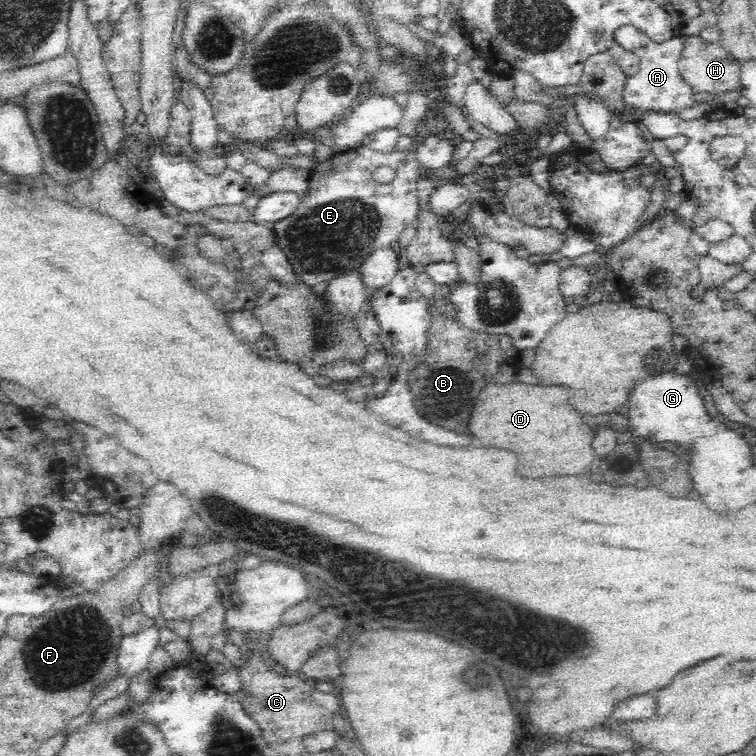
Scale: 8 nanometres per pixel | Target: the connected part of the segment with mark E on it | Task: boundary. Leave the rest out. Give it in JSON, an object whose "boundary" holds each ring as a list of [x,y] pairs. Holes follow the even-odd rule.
{"boundary":[[[361,145],[350,151],[332,154],[326,160],[318,160],[316,154],[313,154],[312,170],[308,172],[308,180],[311,182],[308,196],[301,201],[294,192],[273,192],[258,199],[252,216],[259,224],[274,224],[276,246],[294,266],[297,282],[314,286],[320,282],[329,282],[349,270],[359,269],[374,250],[396,244],[403,230],[416,225],[420,212],[419,185],[424,178],[428,178],[426,168],[416,159],[414,150],[386,154]],[[382,166],[396,171],[394,180],[388,184],[374,181],[375,171]]]}

